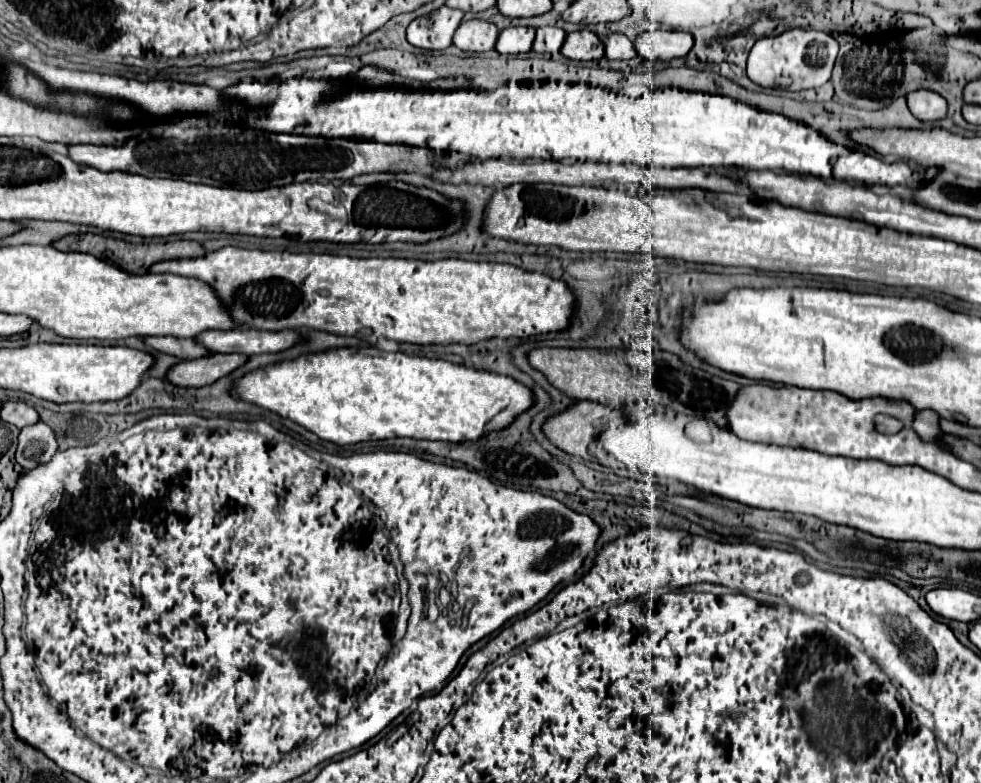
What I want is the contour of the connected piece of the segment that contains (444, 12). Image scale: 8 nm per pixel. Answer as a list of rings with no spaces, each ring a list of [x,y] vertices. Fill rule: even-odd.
[[[440,7],[408,25],[408,41],[420,49],[442,51],[452,45],[452,35],[462,21],[462,11]]]

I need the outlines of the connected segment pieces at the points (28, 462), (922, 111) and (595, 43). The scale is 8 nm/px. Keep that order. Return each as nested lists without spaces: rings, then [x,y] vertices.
[[[42,421],[38,425],[24,427],[18,435],[16,461],[26,471],[48,463],[56,451],[58,451],[58,443],[56,443],[54,431]]]
[[[912,91],[910,95],[906,95],[906,99],[912,115],[920,121],[940,121],[948,113],[946,99],[934,91]]]
[[[588,29],[574,31],[562,45],[562,55],[574,61],[590,61],[604,57],[604,43]]]

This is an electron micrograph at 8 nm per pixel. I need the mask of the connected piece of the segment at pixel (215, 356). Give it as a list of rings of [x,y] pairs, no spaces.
[[[210,353],[202,359],[186,359],[168,369],[166,381],[180,387],[204,387],[228,375],[246,361],[246,355]]]

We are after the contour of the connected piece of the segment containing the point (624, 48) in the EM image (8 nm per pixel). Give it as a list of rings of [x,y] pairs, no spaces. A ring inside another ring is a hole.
[[[610,35],[606,39],[606,57],[608,59],[630,59],[636,55],[636,49],[632,41],[626,35]]]

